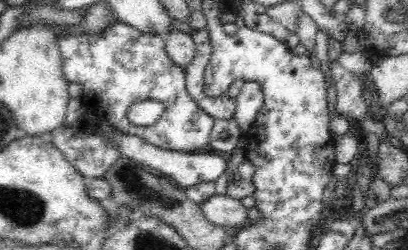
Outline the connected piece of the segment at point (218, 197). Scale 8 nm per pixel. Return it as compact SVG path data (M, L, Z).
M212 194L210 198L202 200L198 207L202 209L202 215L211 223L218 226L238 228L238 226L248 226L246 217L246 207L240 203L240 199L232 198L227 194Z

